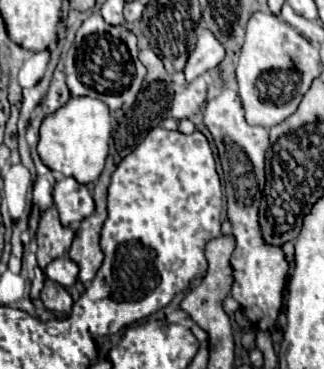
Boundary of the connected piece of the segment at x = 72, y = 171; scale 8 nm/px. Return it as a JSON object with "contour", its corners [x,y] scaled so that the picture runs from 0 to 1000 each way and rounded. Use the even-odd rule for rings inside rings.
{"contour":[[[219,260],[207,282],[194,282],[164,309],[139,314],[127,336],[127,374],[114,412],[139,450],[194,477],[225,477],[250,499],[293,493],[324,450],[324,428],[336,412],[336,293],[318,271],[293,271],[275,260]]]}

